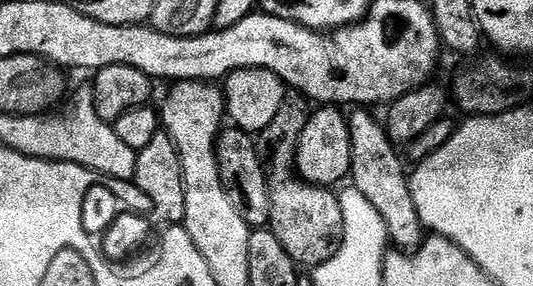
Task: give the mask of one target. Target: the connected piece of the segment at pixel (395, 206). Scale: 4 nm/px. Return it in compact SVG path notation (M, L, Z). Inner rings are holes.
M357 110L354 112L357 113L355 113L354 116L350 115L347 120L347 123L349 125L349 141L351 142L351 166L349 167L349 176L351 177L352 187L357 188L359 190L359 194L363 194L363 198L367 198L367 202L371 202L371 206L375 206L375 210L379 210L381 227L383 229L384 235L387 237L388 243L390 240L390 242L393 243L392 247L394 249L406 252L408 254L413 254L417 251L418 248L420 248L421 243L423 243L423 241L427 239L427 229L425 225L422 224L421 219L419 218L419 210L415 210L415 198L411 198L411 186L409 185L410 173L407 171L407 168L405 172L406 161L403 159L403 156L403 161L401 161L401 156L399 153L397 153L400 151L398 151L398 149L395 147L393 141L390 140L388 131L386 131L386 129L382 127L382 125L381 128L379 125L377 125L377 120L375 117L368 116L368 114L365 113L368 111L365 110Z

